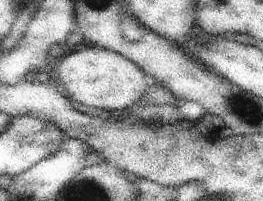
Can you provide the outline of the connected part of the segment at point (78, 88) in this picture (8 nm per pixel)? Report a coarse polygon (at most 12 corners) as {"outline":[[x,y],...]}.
{"outline":[[98,45],[54,74],[72,101],[123,111],[150,85],[133,60]]}

